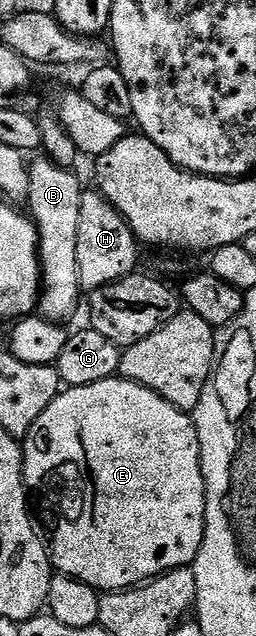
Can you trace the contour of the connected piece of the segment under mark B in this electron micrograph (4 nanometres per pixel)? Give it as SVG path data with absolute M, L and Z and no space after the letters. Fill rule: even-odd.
M40 158L29 164L29 199L27 212L37 226L37 251L41 253L43 295L39 314L45 320L64 325L83 304L79 282L79 206L83 185L76 171L59 166L53 160Z

